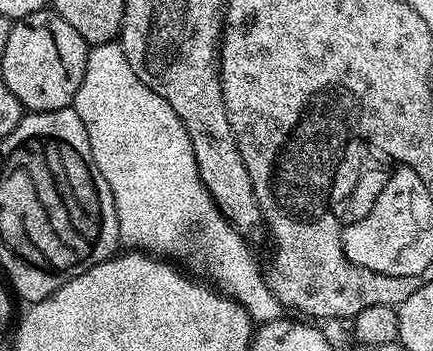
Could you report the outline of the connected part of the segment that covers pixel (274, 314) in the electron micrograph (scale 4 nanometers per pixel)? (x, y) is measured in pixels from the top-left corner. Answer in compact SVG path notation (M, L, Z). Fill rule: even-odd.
M118 41L88 49L85 76L81 80L81 88L77 88L73 108L85 124L85 132L89 132L89 148L93 148L93 160L101 176L105 176L109 192L113 192L119 241L124 247L159 256L164 253L162 250L183 250L188 242L199 249L201 257L207 258L216 280L219 281L218 289L240 302L247 309L252 323L262 324L284 317L285 307L279 303L277 296L273 296L264 267L262 270L258 260L251 255L251 250L243 239L246 237L231 225L205 188L199 175L189 132L185 132L185 124L181 124L177 112L173 112L173 108L169 108L169 104L165 104L165 100L161 100L161 96L157 96L153 88L145 88L145 84L137 80L137 72L133 72Z

